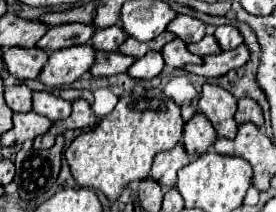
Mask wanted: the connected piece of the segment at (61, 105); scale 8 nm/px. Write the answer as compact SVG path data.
M34 91L34 111L38 115L48 117L50 121L60 121L70 115L72 103L64 101L62 97L56 97L48 91Z

